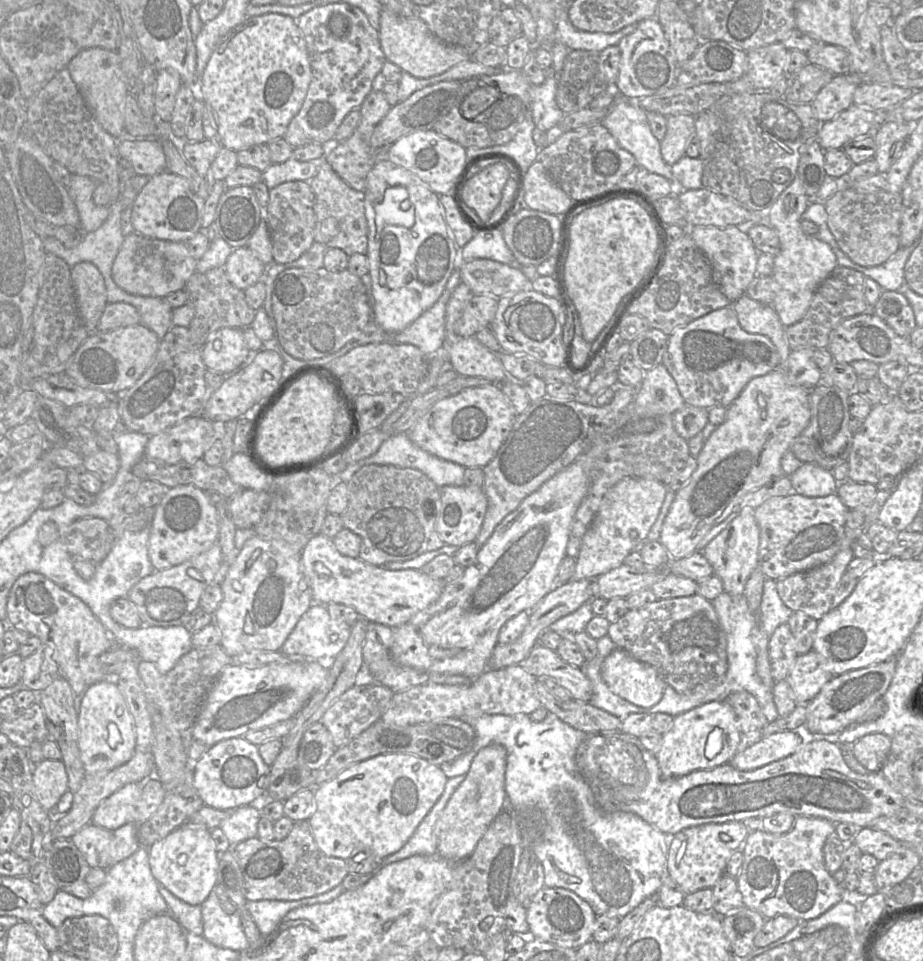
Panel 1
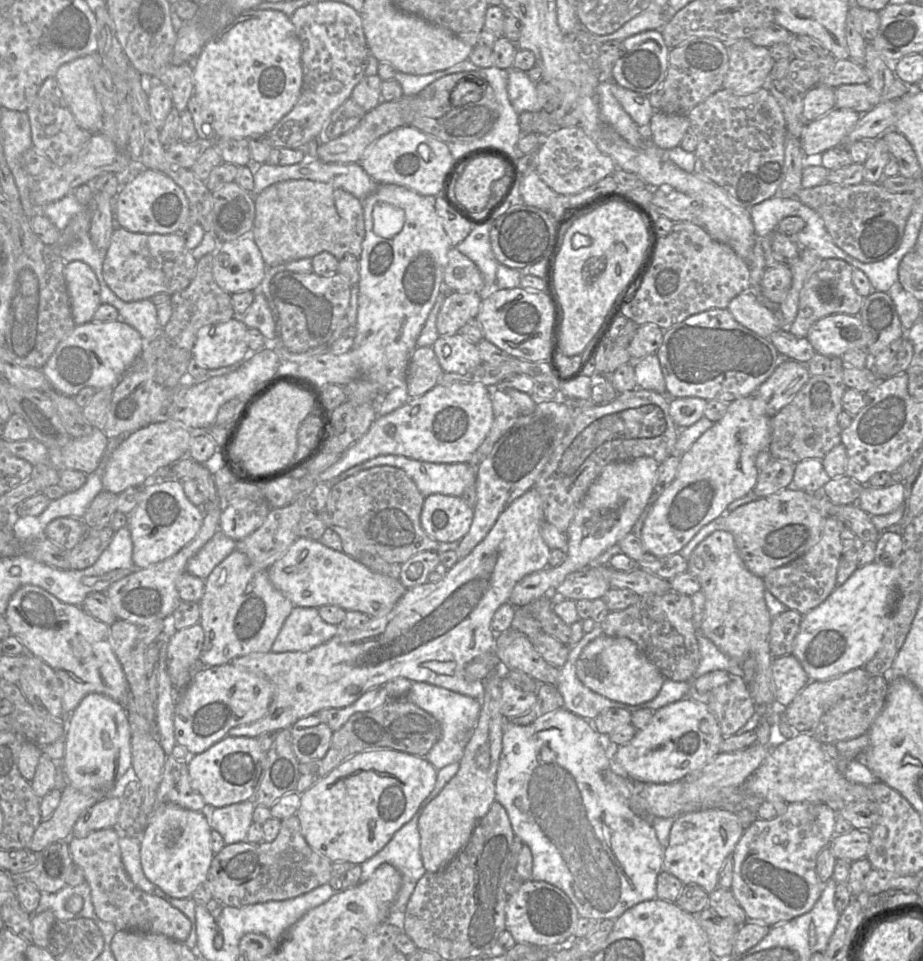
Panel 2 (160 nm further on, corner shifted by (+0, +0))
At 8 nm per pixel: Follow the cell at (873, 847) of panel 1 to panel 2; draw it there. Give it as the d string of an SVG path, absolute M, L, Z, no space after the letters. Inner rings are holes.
M852 829L844 835L834 835L828 847L836 859L855 861L865 858L870 844L869 831Z

